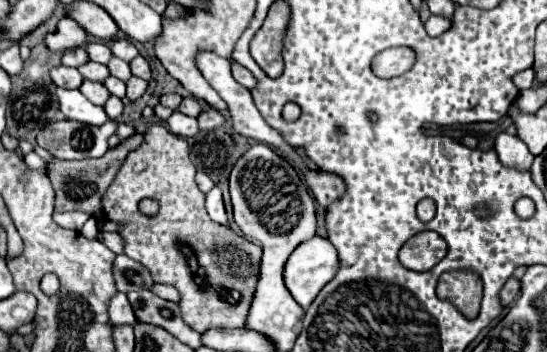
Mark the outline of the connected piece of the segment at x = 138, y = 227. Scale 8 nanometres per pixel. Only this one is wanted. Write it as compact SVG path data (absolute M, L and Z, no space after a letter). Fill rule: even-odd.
M154 123L146 129L140 147L128 153L112 185L104 193L102 211L108 221L120 225L118 233L124 239L124 255L142 263L150 271L154 283L168 283L180 291L180 313L186 325L190 325L198 333L210 327L244 327L246 309L250 309L254 283L258 281L262 247L250 243L246 237L234 233L230 227L214 223L206 215L204 193L198 189L194 175L196 167L188 157L188 143L182 137L170 133L164 125ZM144 197L156 199L160 203L160 211L156 217L144 217L138 211L138 203Z

